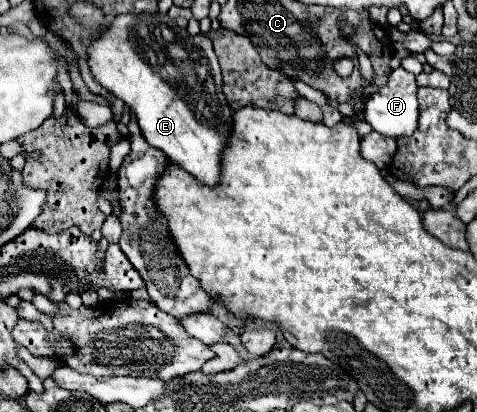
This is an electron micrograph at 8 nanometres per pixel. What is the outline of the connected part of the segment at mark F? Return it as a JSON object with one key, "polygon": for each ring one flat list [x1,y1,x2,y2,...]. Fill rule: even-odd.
{"polygon":[[397,68,389,74,389,80,385,86,381,86,375,94,369,96,365,102,365,120,371,124,371,128,383,136,411,136,415,132,417,120,419,120,419,104,417,104,417,84,415,76,403,68]]}

